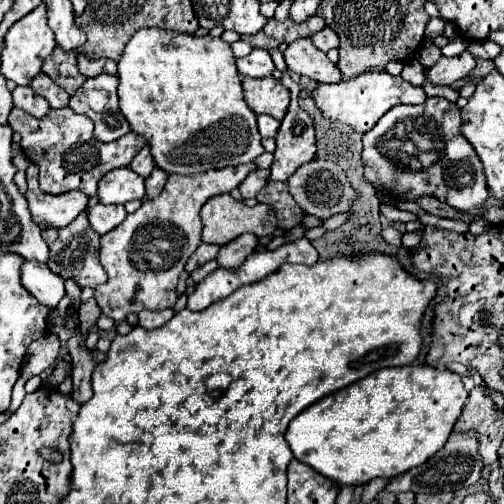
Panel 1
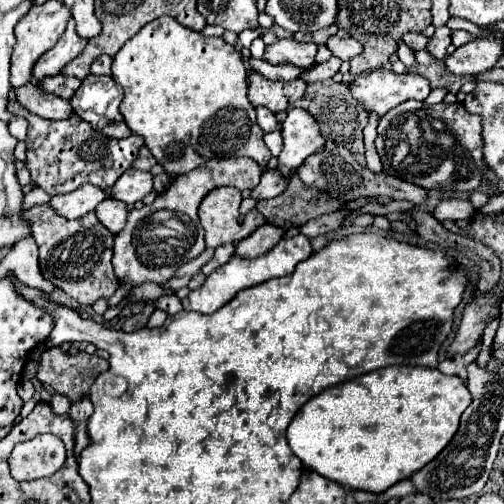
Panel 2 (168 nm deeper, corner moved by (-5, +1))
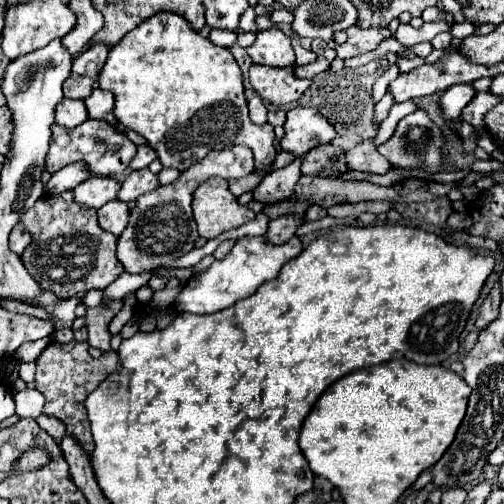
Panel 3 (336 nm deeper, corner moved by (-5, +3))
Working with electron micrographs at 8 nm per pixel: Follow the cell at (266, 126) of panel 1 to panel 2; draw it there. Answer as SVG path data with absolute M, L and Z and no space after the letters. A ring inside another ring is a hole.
M258 106L256 112L258 112L258 124L260 124L260 128L262 128L264 132L274 132L274 130L280 126L278 120L276 120L276 114L272 114L268 108Z

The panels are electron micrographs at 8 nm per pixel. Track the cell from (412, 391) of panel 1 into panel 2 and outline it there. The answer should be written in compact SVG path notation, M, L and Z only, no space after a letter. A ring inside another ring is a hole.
M394 364L362 374L314 396L290 422L286 438L304 468L336 480L342 486L380 494L392 484L410 478L416 470L438 456L456 434L460 416L468 406L470 392L458 376L442 374L436 368Z

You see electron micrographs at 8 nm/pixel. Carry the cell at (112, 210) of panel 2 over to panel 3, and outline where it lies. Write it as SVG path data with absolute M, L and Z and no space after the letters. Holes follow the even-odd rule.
M114 200L114 202L104 204L98 210L98 222L106 232L112 232L114 236L120 236L122 230L126 228L126 224L128 224L128 206L126 206L126 202Z

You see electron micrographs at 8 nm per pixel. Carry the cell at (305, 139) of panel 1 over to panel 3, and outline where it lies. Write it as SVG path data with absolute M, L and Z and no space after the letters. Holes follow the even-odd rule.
M292 108L284 130L286 136L280 146L296 156L304 156L312 148L326 144L336 136L334 126L316 108Z

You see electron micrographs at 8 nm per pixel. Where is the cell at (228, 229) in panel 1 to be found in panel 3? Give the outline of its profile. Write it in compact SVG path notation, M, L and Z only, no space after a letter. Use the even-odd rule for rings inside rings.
M216 176L196 188L192 212L198 224L198 234L208 240L246 224L256 216L250 208L240 206L236 196L228 190L228 182Z

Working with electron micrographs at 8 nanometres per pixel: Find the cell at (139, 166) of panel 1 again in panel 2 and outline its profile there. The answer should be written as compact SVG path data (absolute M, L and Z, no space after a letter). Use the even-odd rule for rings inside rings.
M142 146L142 148L140 148L138 158L136 158L136 162L134 162L132 166L134 166L134 168L138 168L138 170L146 170L146 172L148 172L154 164L156 164L156 158L150 154L150 150L148 150L146 146Z

